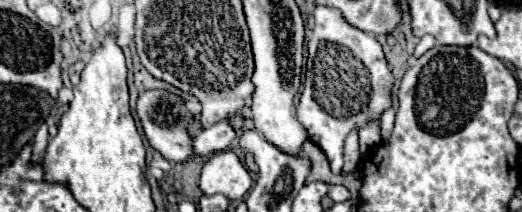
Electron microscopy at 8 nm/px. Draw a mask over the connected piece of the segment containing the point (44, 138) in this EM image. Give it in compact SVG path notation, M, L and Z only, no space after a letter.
M43 122L33 138L33 162L39 162L47 150L47 142L49 142L49 132L47 132L47 122Z

